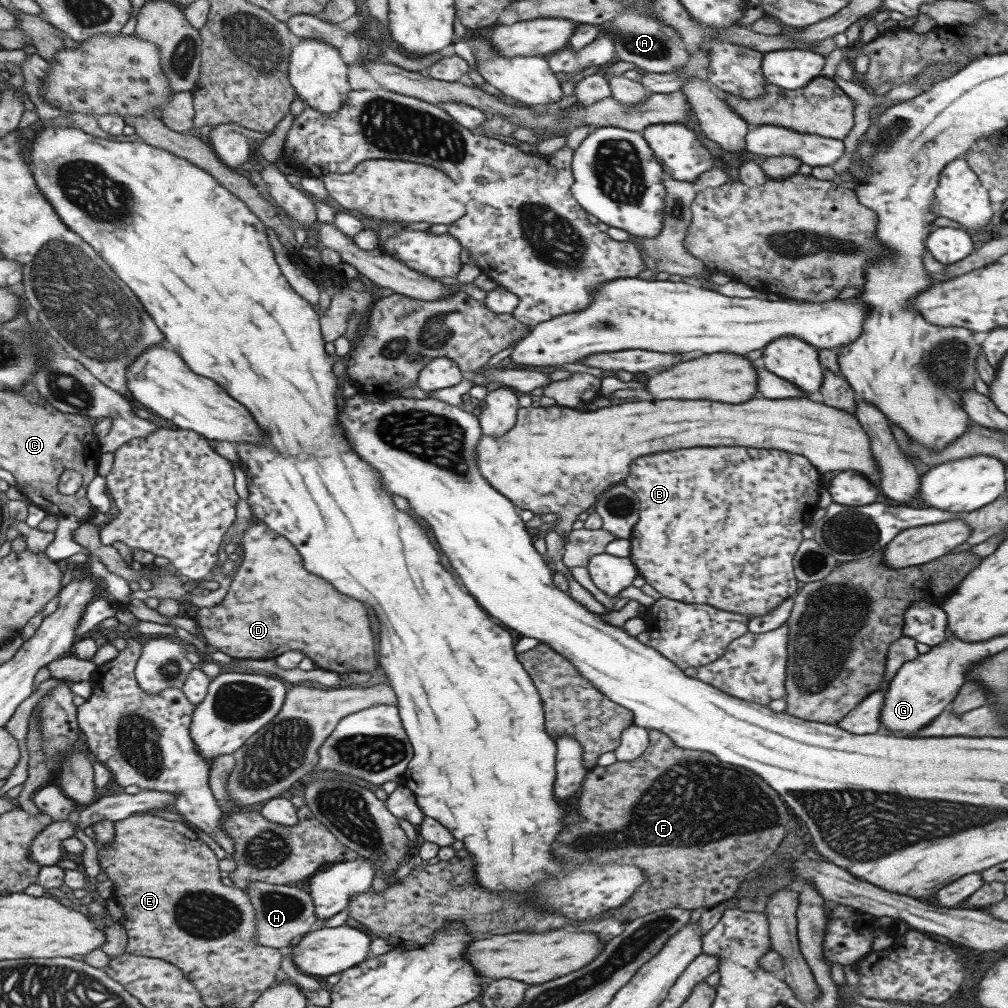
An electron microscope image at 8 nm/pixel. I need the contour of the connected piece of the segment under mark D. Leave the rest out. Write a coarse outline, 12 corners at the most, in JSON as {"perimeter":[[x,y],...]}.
{"perimeter":[[245,529],[221,602],[191,610],[234,660],[299,650],[341,674],[377,666],[363,604]]}

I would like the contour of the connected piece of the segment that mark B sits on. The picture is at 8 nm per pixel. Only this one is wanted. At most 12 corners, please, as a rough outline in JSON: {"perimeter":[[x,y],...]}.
{"perimeter":[[679,448],[631,462],[625,546],[662,597],[763,616],[821,474]]}

